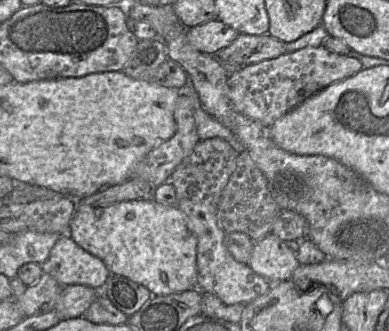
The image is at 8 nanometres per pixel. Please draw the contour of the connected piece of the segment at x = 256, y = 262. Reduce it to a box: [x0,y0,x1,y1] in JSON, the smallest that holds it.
[248,234,300,283]

